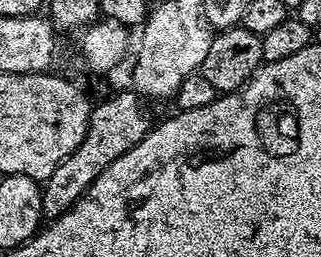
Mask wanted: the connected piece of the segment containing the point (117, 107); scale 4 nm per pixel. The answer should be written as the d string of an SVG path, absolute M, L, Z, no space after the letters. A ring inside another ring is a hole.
M126 88L110 98L105 98L101 103L94 105L89 111L89 127L75 152L67 156L51 172L51 176L44 179L41 199L43 200L43 215L46 219L52 220L63 216L82 196L88 192L89 185L99 177L106 168L123 152L135 148L139 140L143 140L153 129L155 117L149 111L150 103L142 98L136 90Z

